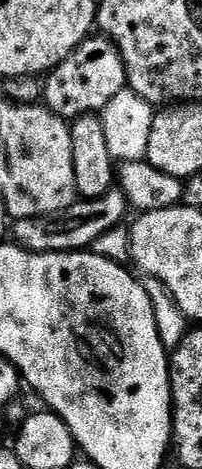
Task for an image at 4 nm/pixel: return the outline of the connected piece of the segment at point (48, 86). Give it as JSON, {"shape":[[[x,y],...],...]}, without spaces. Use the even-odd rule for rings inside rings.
{"shape":[[[102,33],[92,34],[65,61],[52,67],[42,80],[42,106],[47,107],[57,117],[68,121],[81,118],[82,115],[99,115],[127,87],[125,65],[121,53],[115,44]]]}

